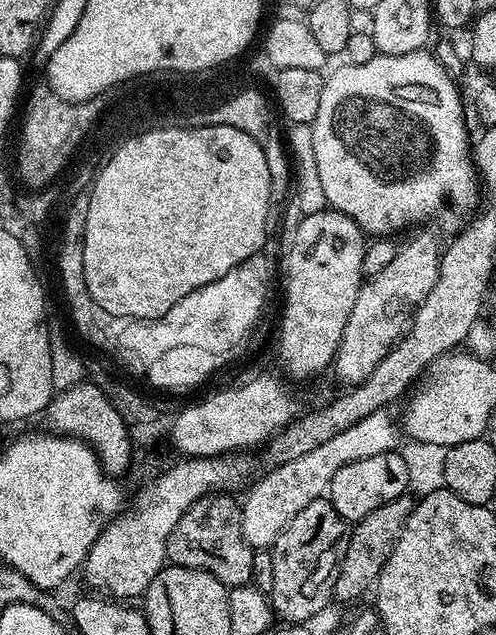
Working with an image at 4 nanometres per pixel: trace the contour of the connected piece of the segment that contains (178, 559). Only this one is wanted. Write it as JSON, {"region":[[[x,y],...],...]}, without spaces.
{"region":[[[216,493],[197,500],[169,534],[167,543],[167,559],[172,564],[211,573],[228,589],[246,587],[252,582],[255,555],[241,529],[242,506],[231,499],[230,494]]]}

